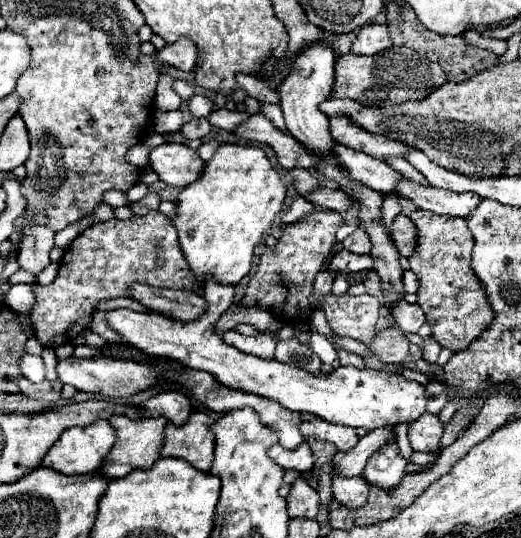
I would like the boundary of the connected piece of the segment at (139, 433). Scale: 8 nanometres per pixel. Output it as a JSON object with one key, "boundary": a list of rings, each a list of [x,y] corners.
{"boundary":[[[111,416],[109,422],[113,424],[113,428],[117,430],[117,442],[111,448],[111,452],[107,454],[107,458],[103,460],[101,472],[105,478],[113,480],[113,478],[121,478],[125,474],[129,474],[135,468],[151,468],[159,458],[161,458],[161,444],[163,444],[163,432],[165,432],[165,424],[167,420],[163,416],[159,418],[139,418],[139,420],[131,420],[127,416]]]}

